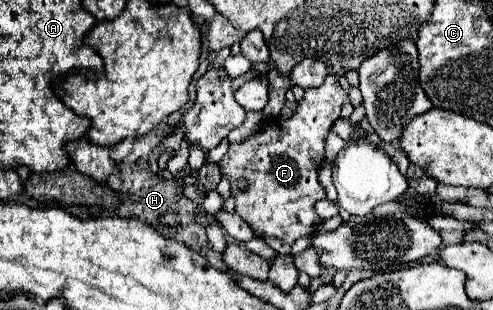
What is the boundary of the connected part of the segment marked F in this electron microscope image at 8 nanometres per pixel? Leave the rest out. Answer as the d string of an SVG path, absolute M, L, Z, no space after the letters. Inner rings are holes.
M326 76L322 86L306 90L292 118L268 118L254 136L240 144L230 144L218 166L230 180L236 212L258 234L278 238L290 246L300 236L312 234L312 226L320 222L314 204L326 198L326 190L318 182L318 168L324 162L324 140L332 124L340 118L340 106L346 102L348 94L340 88L336 76ZM238 180L246 180L244 190L238 188Z

